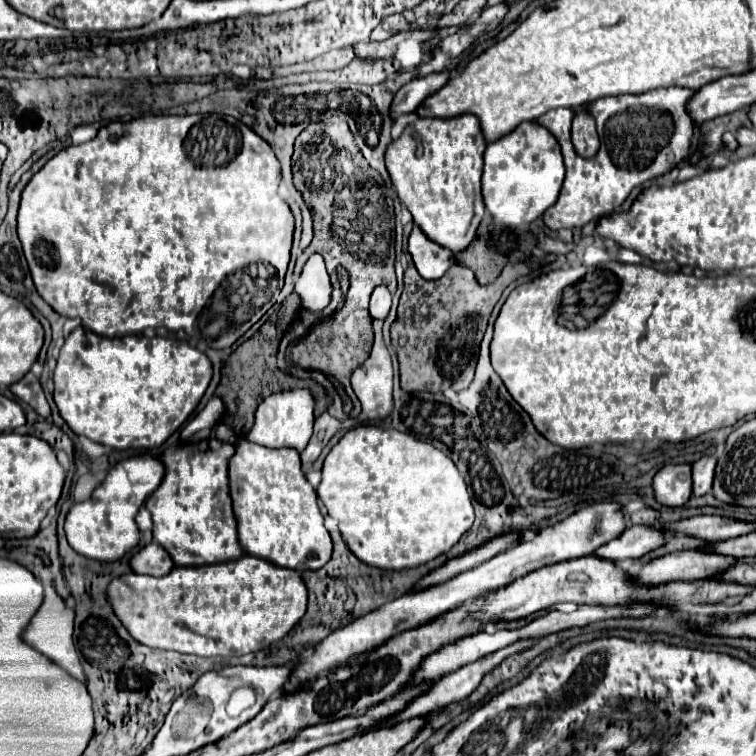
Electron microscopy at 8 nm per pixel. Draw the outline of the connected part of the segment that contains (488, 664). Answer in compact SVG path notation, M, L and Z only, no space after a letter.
M528 639L528 641L518 641L518 643L514 643L514 645L506 647L506 649L494 651L494 653L490 653L490 655L486 655L486 657L482 657L482 659L478 659L478 661L474 661L474 663L470 663L470 665L466 665L466 667L462 667L462 669L458 669L458 671L454 671L454 673L450 673L450 675L446 675L446 677L442 677L442 679L438 679L436 683L430 685L430 689L428 689L426 693L414 697L414 699L406 705L406 709L402 709L402 711L390 715L388 719L382 719L380 723L376 723L376 725L364 729L364 733L368 733L368 731L378 731L378 729L384 729L384 727L394 727L394 725L398 725L398 723L402 723L402 721L406 721L406 719L424 717L424 715L428 715L428 713L432 713L432 711L436 711L436 709L442 709L442 707L446 707L446 705L450 705L450 703L456 703L456 701L466 699L466 697L478 687L478 683L482 681L484 673L492 671L492 669L494 669L496 665L500 665L500 661L506 659L508 655L518 653L518 651L524 651L524 649L528 649L530 645L532 645L530 639Z

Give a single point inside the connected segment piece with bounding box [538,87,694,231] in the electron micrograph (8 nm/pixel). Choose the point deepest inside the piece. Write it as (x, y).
(647, 135)

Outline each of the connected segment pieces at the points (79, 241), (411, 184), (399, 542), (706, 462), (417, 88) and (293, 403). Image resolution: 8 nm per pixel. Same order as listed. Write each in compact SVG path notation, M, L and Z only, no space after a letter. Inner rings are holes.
M144 115L144 117L138 117L138 119L132 119L132 121L116 121L116 123L108 123L104 125L98 135L84 143L84 145L70 145L66 149L62 149L58 155L54 155L30 181L28 185L24 187L22 191L22 201L20 201L20 211L18 211L18 235L20 235L20 241L22 241L22 249L24 249L24 255L26 255L26 261L28 261L28 267L30 267L30 273L32 273L32 279L34 279L34 285L38 289L38 293L42 295L42 299L60 315L64 317L80 317L82 319L82 325L102 337L124 337L124 335L136 335L136 333L142 333L146 327L166 327L168 331L178 331L178 329L184 329L188 333L188 337L192 339L206 339L208 341L208 347L212 349L226 349L230 345L234 345L272 305L274 305L274 297L270 293L270 285L266 283L264 287L258 283L258 279L252 277L252 269L256 265L262 265L262 263L268 263L276 269L276 273L284 275L286 269L288 269L288 263L290 263L290 249L292 249L292 237L294 237L294 213L290 211L288 203L278 195L278 185L282 181L282 169L280 169L280 161L276 159L272 147L260 137L256 135L254 131L250 131L250 127L246 127L244 123L236 121L234 117L226 117L226 115L172 115L172 117L166 117L166 115Z
M460 115L458 119L416 119L388 145L384 155L398 199L408 207L414 223L428 239L452 253L460 253L472 243L484 216L480 195L484 149L478 119Z
M360 425L346 431L324 461L322 481L316 493L328 509L328 515L338 519L340 533L352 553L372 567L390 571L418 567L438 557L456 545L474 523L474 507L468 487L452 459L430 443L396 429L382 429L376 425Z
M704 455L692 465L692 479L694 479L694 495L704 495L712 491L714 481L714 469L716 469L716 457Z
M438 71L438 73L430 73L424 77L414 77L410 83L406 83L392 101L392 117L398 119L400 115L410 115L410 111L414 111L414 107L418 107L418 103L422 103L422 99L426 99L426 95L432 95L438 87L448 83L448 71Z
M292 389L268 395L256 409L256 423L246 435L246 441L264 445L270 449L294 447L304 451L314 429L314 395L308 389Z

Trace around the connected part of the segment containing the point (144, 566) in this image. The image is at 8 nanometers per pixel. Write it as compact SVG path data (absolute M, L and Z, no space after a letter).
M150 543L142 547L130 561L134 573L150 575L150 577L164 577L174 569L170 555L158 543Z

